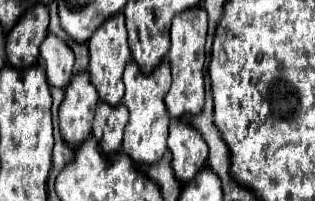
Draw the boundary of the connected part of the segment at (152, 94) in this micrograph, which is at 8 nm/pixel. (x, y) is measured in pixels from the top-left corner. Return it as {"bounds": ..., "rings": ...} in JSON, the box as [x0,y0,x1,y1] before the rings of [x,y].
{"bounds":[123,62,171,164],"rings":[[[129,62],[123,72],[123,82],[125,82],[123,104],[129,108],[129,124],[125,126],[123,152],[127,152],[127,156],[131,156],[131,160],[137,164],[155,164],[167,152],[169,114],[161,96],[165,96],[171,86],[169,62],[161,62],[149,74],[143,74],[135,62]]]}

